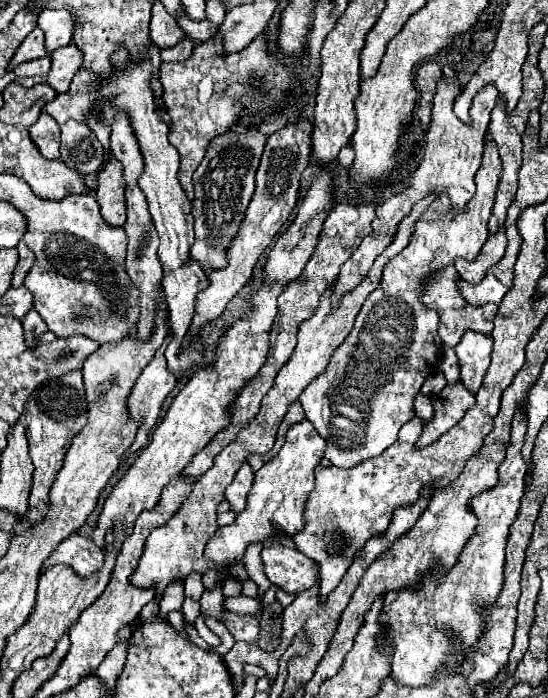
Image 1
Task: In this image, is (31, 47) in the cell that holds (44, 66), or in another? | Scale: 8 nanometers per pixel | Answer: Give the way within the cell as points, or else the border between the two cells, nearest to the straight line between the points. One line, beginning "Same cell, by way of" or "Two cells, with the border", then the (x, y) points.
Two cells, with the border (13, 70), (16, 66), (18, 66), (18, 64), (30, 62), (30, 60), (37, 60), (38, 58), (50, 57)

